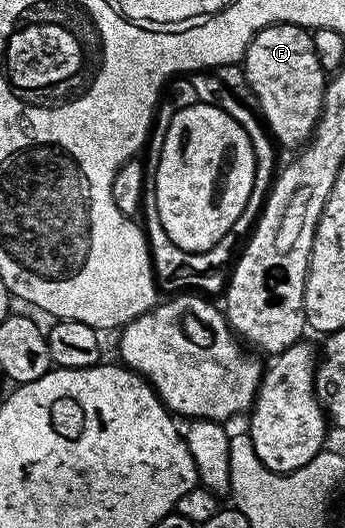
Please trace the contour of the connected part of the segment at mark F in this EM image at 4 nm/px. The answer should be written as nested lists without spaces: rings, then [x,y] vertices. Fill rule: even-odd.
[[[286,22],[263,28],[251,40],[243,59],[243,65],[249,86],[254,96],[257,97],[257,105],[270,135],[280,145],[282,142],[283,145],[294,146],[294,148],[304,146],[313,137],[313,129],[316,128],[321,115],[327,81],[327,71],[319,64],[319,56],[315,56],[312,33],[304,26],[292,26]]]

